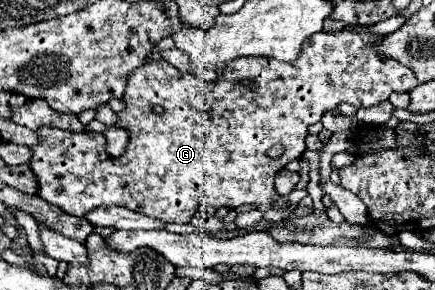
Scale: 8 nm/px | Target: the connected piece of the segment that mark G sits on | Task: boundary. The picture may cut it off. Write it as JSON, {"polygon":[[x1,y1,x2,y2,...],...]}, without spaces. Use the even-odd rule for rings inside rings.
{"polygon":[[318,32,304,40,300,56,292,62,270,60,264,56,242,56,242,60,234,60,234,64,230,64,230,68,226,68,214,82,206,82,196,74,182,74,164,60,144,64,130,74,130,84,126,84,126,96,122,98,126,110,118,112,118,126,130,130,126,154,118,158,108,156,106,138,100,132,68,132,46,126,38,132,42,142,32,146,34,156,30,160,30,168,40,184,38,196,72,216,84,216,100,206,124,206,178,224,190,222,200,204,214,208,252,204,256,210,265,213,272,209,278,197,274,187,276,172,304,154,306,130,310,124,320,122,324,112,334,110,340,102,348,102,356,108,374,106,388,100,392,92,410,92,418,86,406,66,368,48,370,42,378,40,382,40,382,36,364,32],[152,106,162,106,164,112,154,114],[274,144,282,144,286,150,278,160,266,156,266,150]]}

